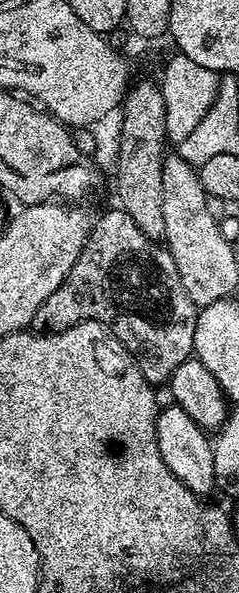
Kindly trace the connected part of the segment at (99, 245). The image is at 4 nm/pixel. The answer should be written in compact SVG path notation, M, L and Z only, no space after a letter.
M114 207L110 213L96 218L89 233L89 242L83 247L79 259L75 259L73 272L65 278L59 292L44 301L35 311L32 328L37 331L56 331L62 328L60 313L69 319L81 319L86 314L94 320L103 322L114 337L123 342L126 349L137 360L138 367L149 380L149 384L158 387L166 384L175 375L179 363L190 360L194 356L193 340L197 326L199 306L187 295L187 287L183 287L183 279L179 279L179 271L175 267L175 259L169 254L168 248L158 247L143 235L135 225L131 215L120 207Z

